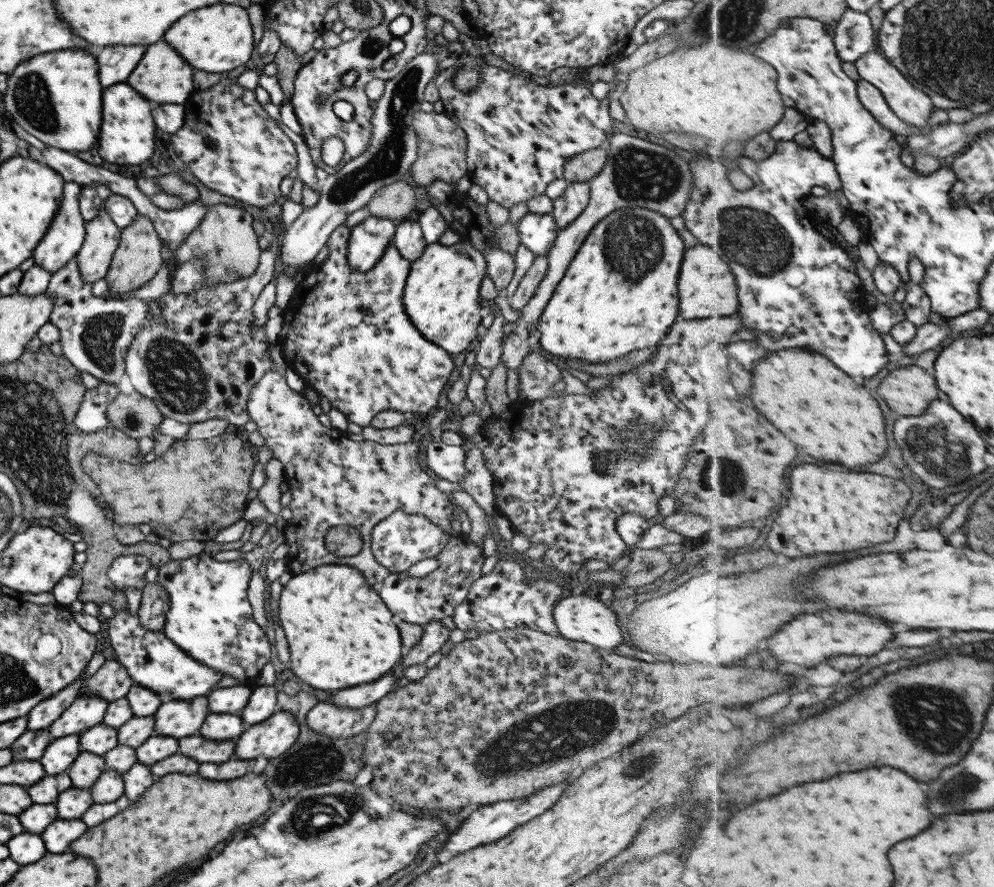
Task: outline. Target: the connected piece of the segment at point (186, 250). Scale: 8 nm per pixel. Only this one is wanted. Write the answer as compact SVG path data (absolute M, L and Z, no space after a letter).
M217 204L206 208L203 220L179 243L174 258L182 263L193 257L201 257L206 263L205 284L230 283L251 277L257 269L260 256L257 236L251 229L252 217L244 208Z

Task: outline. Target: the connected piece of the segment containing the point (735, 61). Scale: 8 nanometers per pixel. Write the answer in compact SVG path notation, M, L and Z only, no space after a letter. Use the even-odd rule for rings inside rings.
M707 44L697 48L675 48L665 56L647 62L625 79L625 89L617 100L625 113L625 122L651 134L657 132L687 132L701 134L705 138L739 140L739 146L746 144L754 136L763 132L771 133L783 120L787 105L778 89L778 70L763 58L745 54L723 44Z

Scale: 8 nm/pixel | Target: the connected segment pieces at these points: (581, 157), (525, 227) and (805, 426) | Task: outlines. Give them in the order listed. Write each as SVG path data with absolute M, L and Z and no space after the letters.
M601 148L575 154L562 167L562 179L570 183L588 184L601 171L606 161L606 150Z
M528 212L515 224L515 228L520 244L534 256L546 256L558 231L550 215L531 215Z
M801 348L771 352L753 372L753 406L757 406L787 438L799 444L807 454L825 458L847 468L881 462L889 450L887 422L879 402L869 394L865 386L859 386L849 374L837 368L830 358L805 352Z

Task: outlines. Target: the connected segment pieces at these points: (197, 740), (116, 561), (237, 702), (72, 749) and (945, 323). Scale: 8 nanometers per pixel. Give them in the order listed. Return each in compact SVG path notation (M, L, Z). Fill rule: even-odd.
M199 734L177 739L177 754L193 758L195 762L211 762L217 764L232 758L234 754L234 740L207 740Z
M120 554L118 557L114 557L106 571L106 575L116 590L123 592L125 587L135 587L141 590L146 582L143 578L144 573L149 568L150 562L145 556Z
M245 685L217 688L206 696L208 712L239 714L247 704L251 691L252 689Z
M67 735L61 738L52 739L45 748L39 764L43 766L43 772L47 776L55 776L66 772L69 765L79 754L78 735Z
M940 316L941 322L933 324L930 321L925 326L918 327L918 333L911 343L907 343L902 347L902 355L915 355L933 348L937 348L941 342L944 342L949 335L949 327L951 327L951 319L947 316Z

